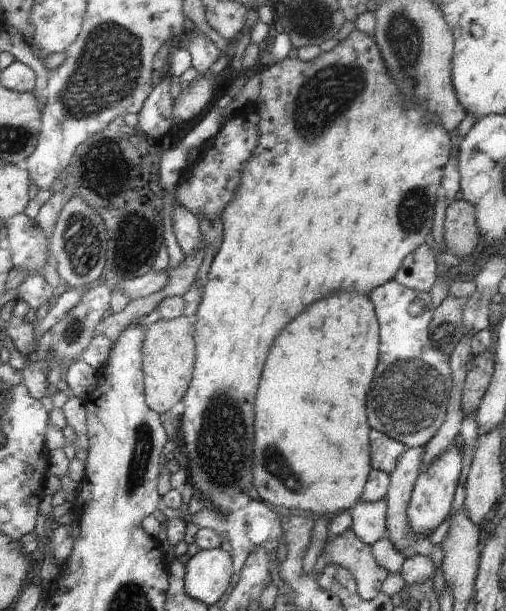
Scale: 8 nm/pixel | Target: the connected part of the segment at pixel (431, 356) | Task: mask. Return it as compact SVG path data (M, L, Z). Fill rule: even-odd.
M395 280L388 281L375 287L368 295L375 312L378 323L379 361L373 373L373 379L369 383L367 395L365 395L365 411L369 427L383 433L402 443L407 448L423 447L436 433L443 423L447 407L449 390L451 385L451 369L449 369L449 356L443 355L432 347L429 341L429 320L434 307L431 303L429 292L411 291L407 287L399 285ZM415 299L421 299L423 313L421 315L409 315L407 305Z

